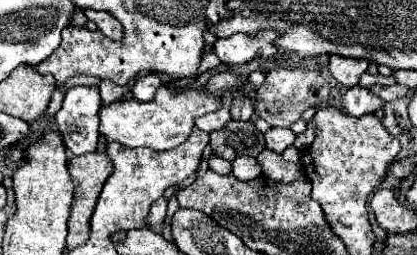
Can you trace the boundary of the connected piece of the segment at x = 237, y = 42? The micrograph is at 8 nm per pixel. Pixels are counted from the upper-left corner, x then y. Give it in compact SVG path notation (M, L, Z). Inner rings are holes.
M260 30L254 36L248 34L232 34L230 38L218 38L214 44L214 52L224 64L246 64L254 58L272 58L280 52L274 44L278 32L274 30Z

